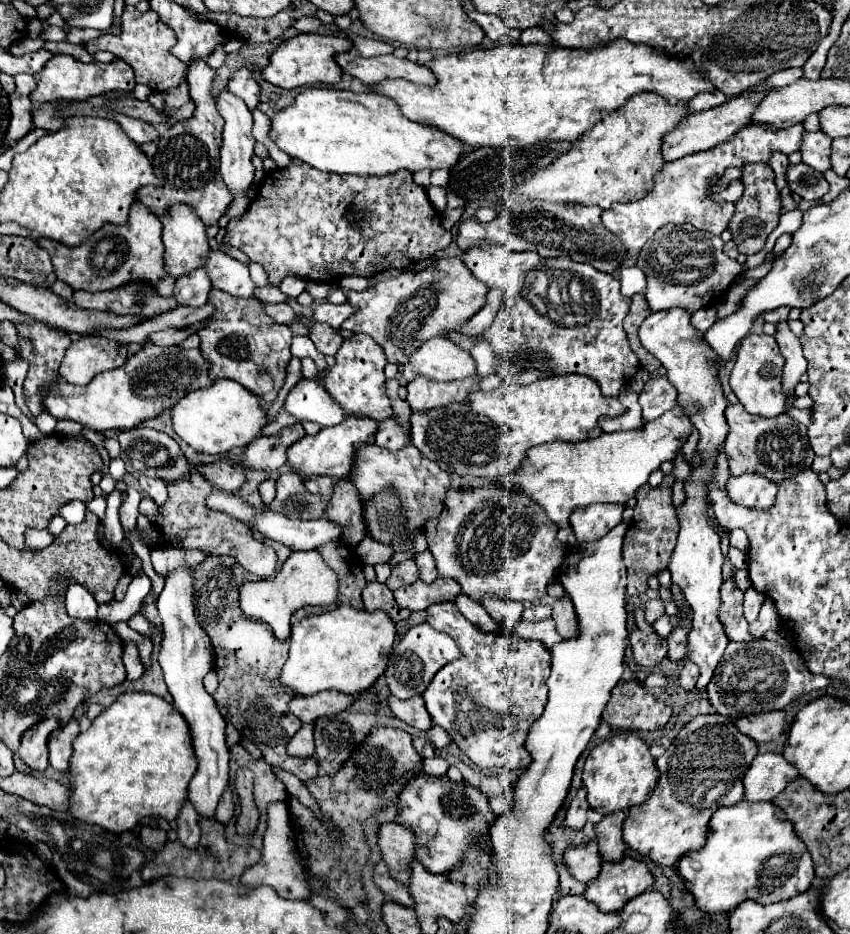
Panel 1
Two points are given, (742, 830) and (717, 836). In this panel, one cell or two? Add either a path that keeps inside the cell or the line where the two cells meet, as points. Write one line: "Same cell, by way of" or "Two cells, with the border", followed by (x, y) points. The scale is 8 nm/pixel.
Same cell, by way of (729, 836)

